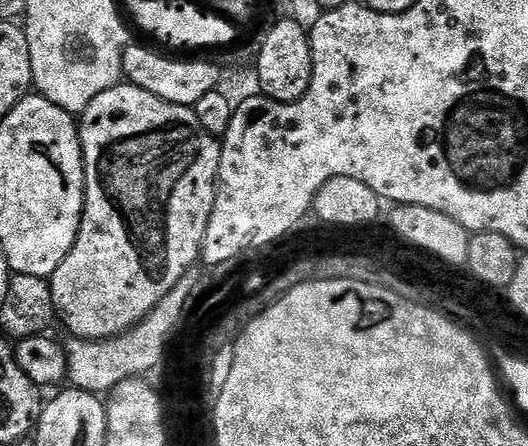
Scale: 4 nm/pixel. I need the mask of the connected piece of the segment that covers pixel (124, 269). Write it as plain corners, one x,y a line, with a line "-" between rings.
122,84
95,96
91,104
87,104
84,114
79,118
81,131
81,155
85,161
85,211
81,217
81,227
77,233
71,252
55,268
52,278
48,279
56,306
56,317
62,322
73,338
113,338
117,334
125,334
139,325
152,312
159,300
183,280
188,270
198,265
203,248
203,236
207,232
207,220
211,220
211,208
215,208
217,195
217,173
221,163
221,143
203,124
199,124
196,109
179,104
171,104
159,96
151,96
138,86

